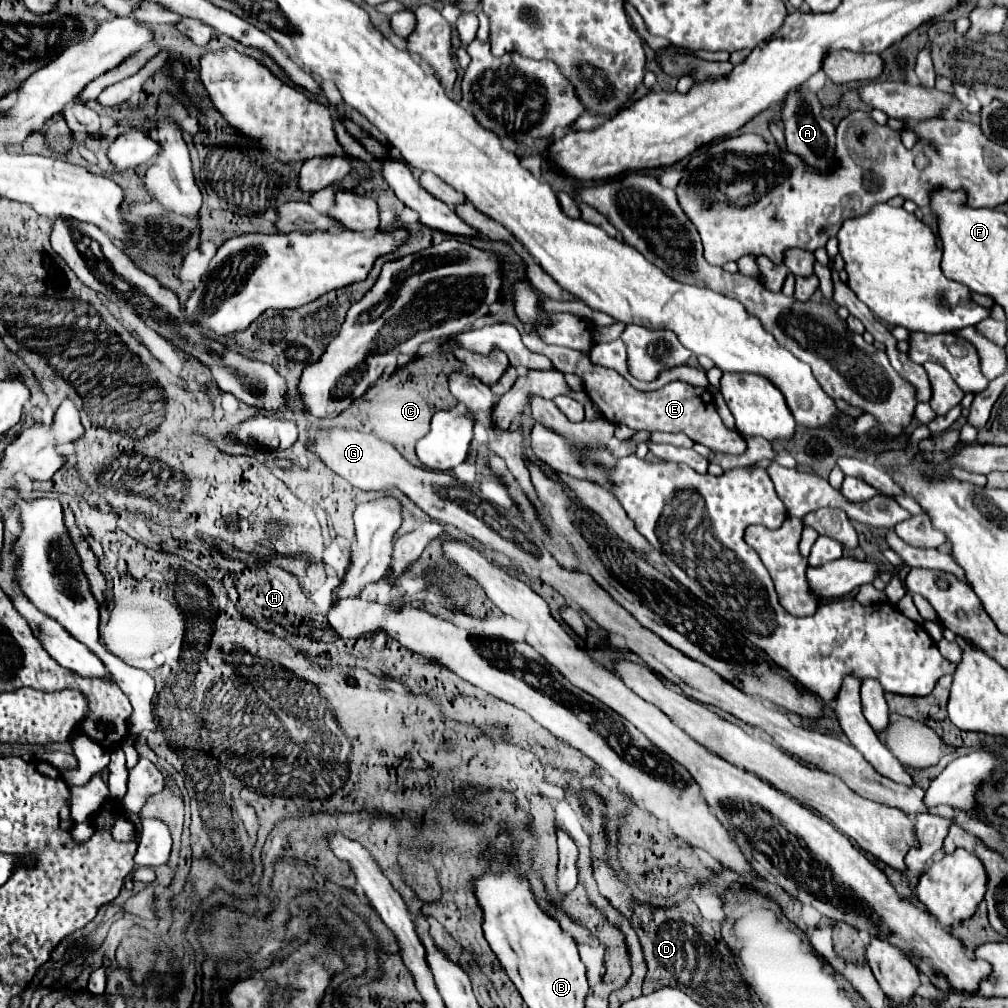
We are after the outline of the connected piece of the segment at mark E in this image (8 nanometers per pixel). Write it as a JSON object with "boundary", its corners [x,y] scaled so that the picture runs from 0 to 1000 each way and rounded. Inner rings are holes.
{"boundary":[[[535,322],[519,330],[519,340],[527,348],[543,352],[557,370],[574,372],[578,376],[578,384],[580,384],[582,392],[586,394],[586,398],[594,404],[598,414],[610,422],[620,422],[628,428],[680,430],[688,439],[699,441],[709,449],[737,451],[741,447],[739,436],[731,428],[725,428],[717,422],[703,386],[688,384],[678,378],[668,378],[652,388],[632,388],[612,368],[606,368],[602,364],[594,364],[594,362],[586,360],[584,350],[576,350],[576,348],[561,346],[561,344],[553,344],[553,342],[541,342],[535,332]]]}

